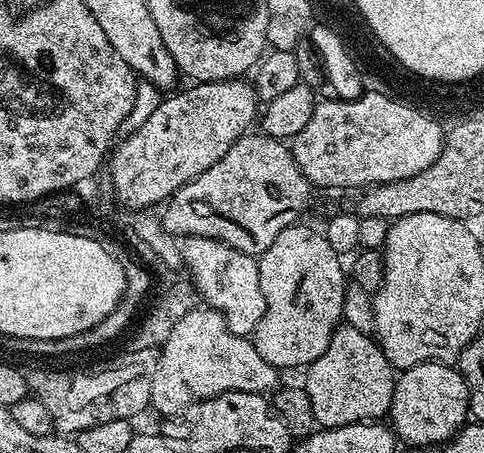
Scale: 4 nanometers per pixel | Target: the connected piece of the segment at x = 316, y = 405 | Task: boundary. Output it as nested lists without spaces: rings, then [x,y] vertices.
[[[348,325],[337,327],[323,357],[319,357],[315,362],[309,364],[307,374],[309,376],[303,383],[303,389],[309,395],[313,416],[322,428],[381,421],[388,416],[389,407],[393,403],[395,368],[389,364],[373,335],[364,335],[359,333],[359,329]]]

